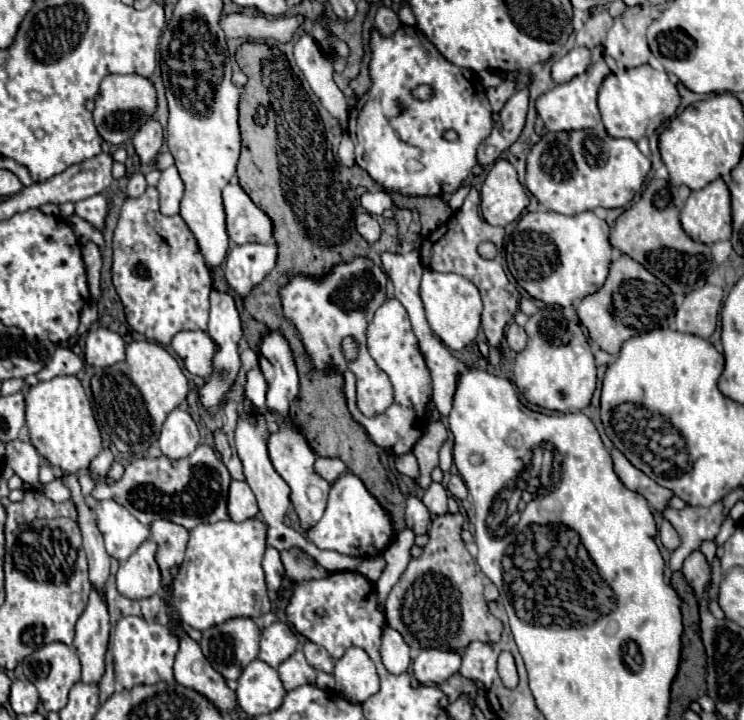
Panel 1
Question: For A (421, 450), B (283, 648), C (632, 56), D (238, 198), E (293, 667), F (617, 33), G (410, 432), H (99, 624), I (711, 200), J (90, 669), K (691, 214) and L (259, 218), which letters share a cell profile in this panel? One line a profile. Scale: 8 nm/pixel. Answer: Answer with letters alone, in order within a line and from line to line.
A
B
C F
D L
E
G
H J
I K

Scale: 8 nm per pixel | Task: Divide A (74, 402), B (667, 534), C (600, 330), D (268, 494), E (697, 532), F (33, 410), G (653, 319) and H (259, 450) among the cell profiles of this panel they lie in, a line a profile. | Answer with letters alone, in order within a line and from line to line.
A F
B
C G
D H
E

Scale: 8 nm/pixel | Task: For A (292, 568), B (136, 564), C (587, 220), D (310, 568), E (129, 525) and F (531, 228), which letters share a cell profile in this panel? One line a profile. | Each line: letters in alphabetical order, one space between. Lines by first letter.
A D
B
C F
E

